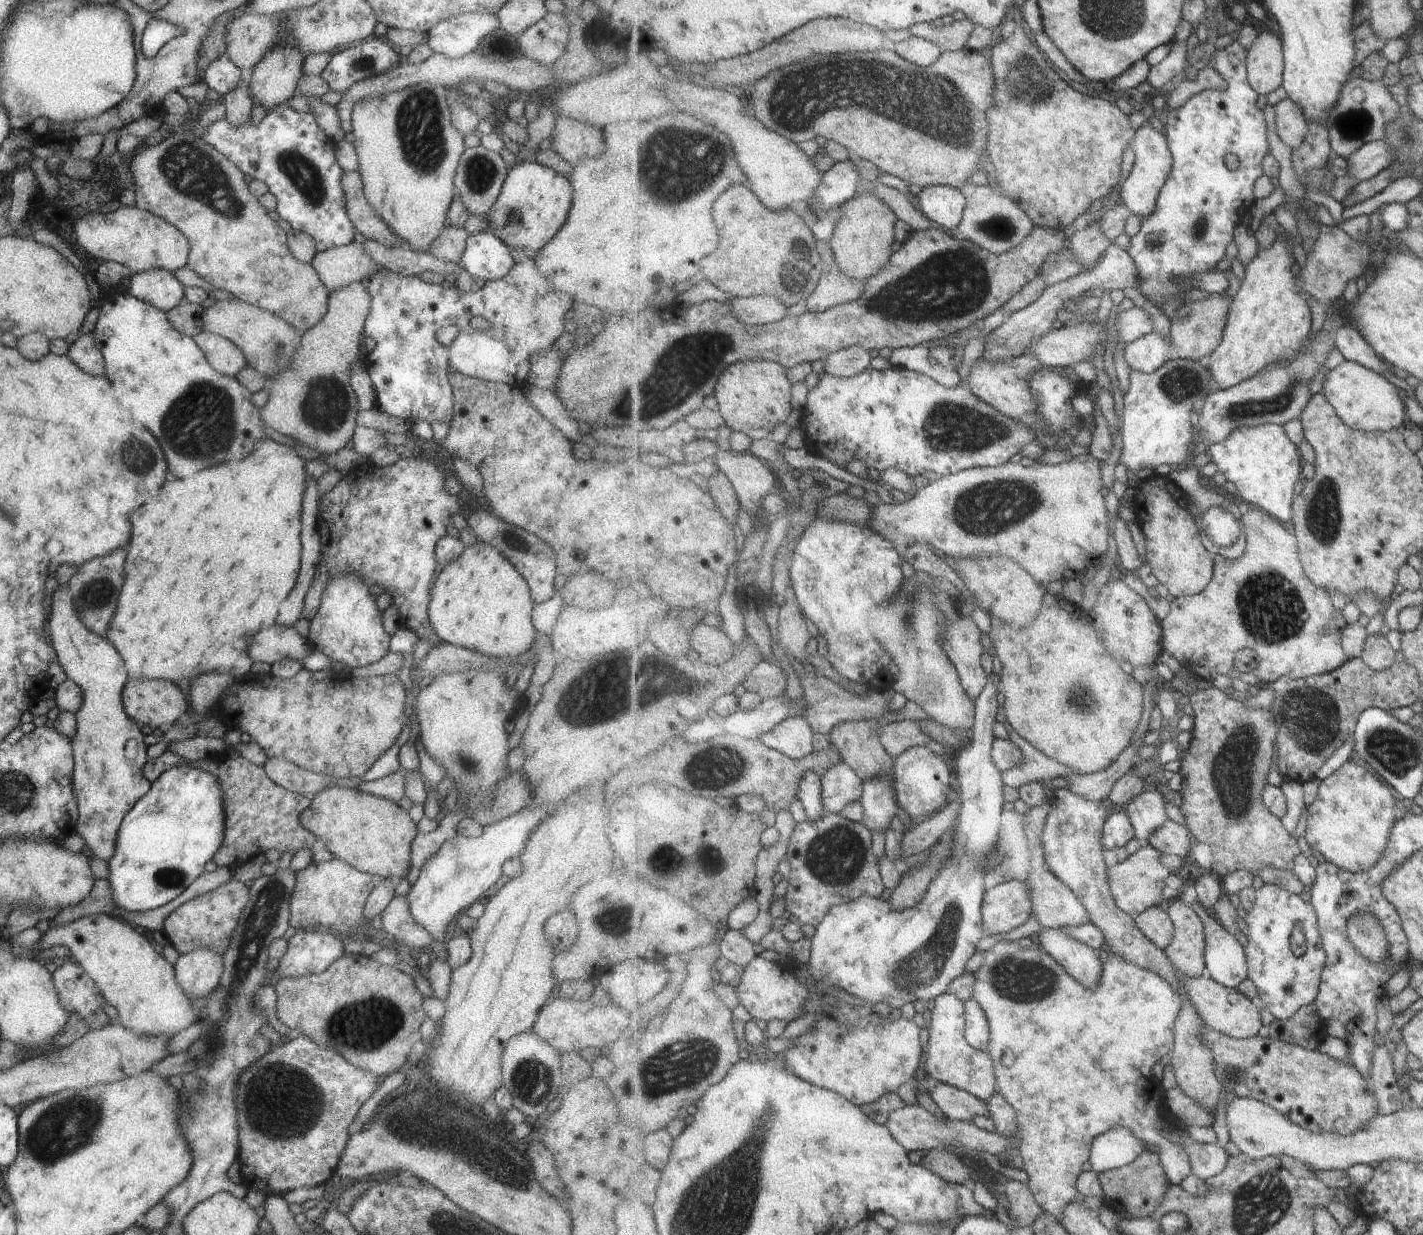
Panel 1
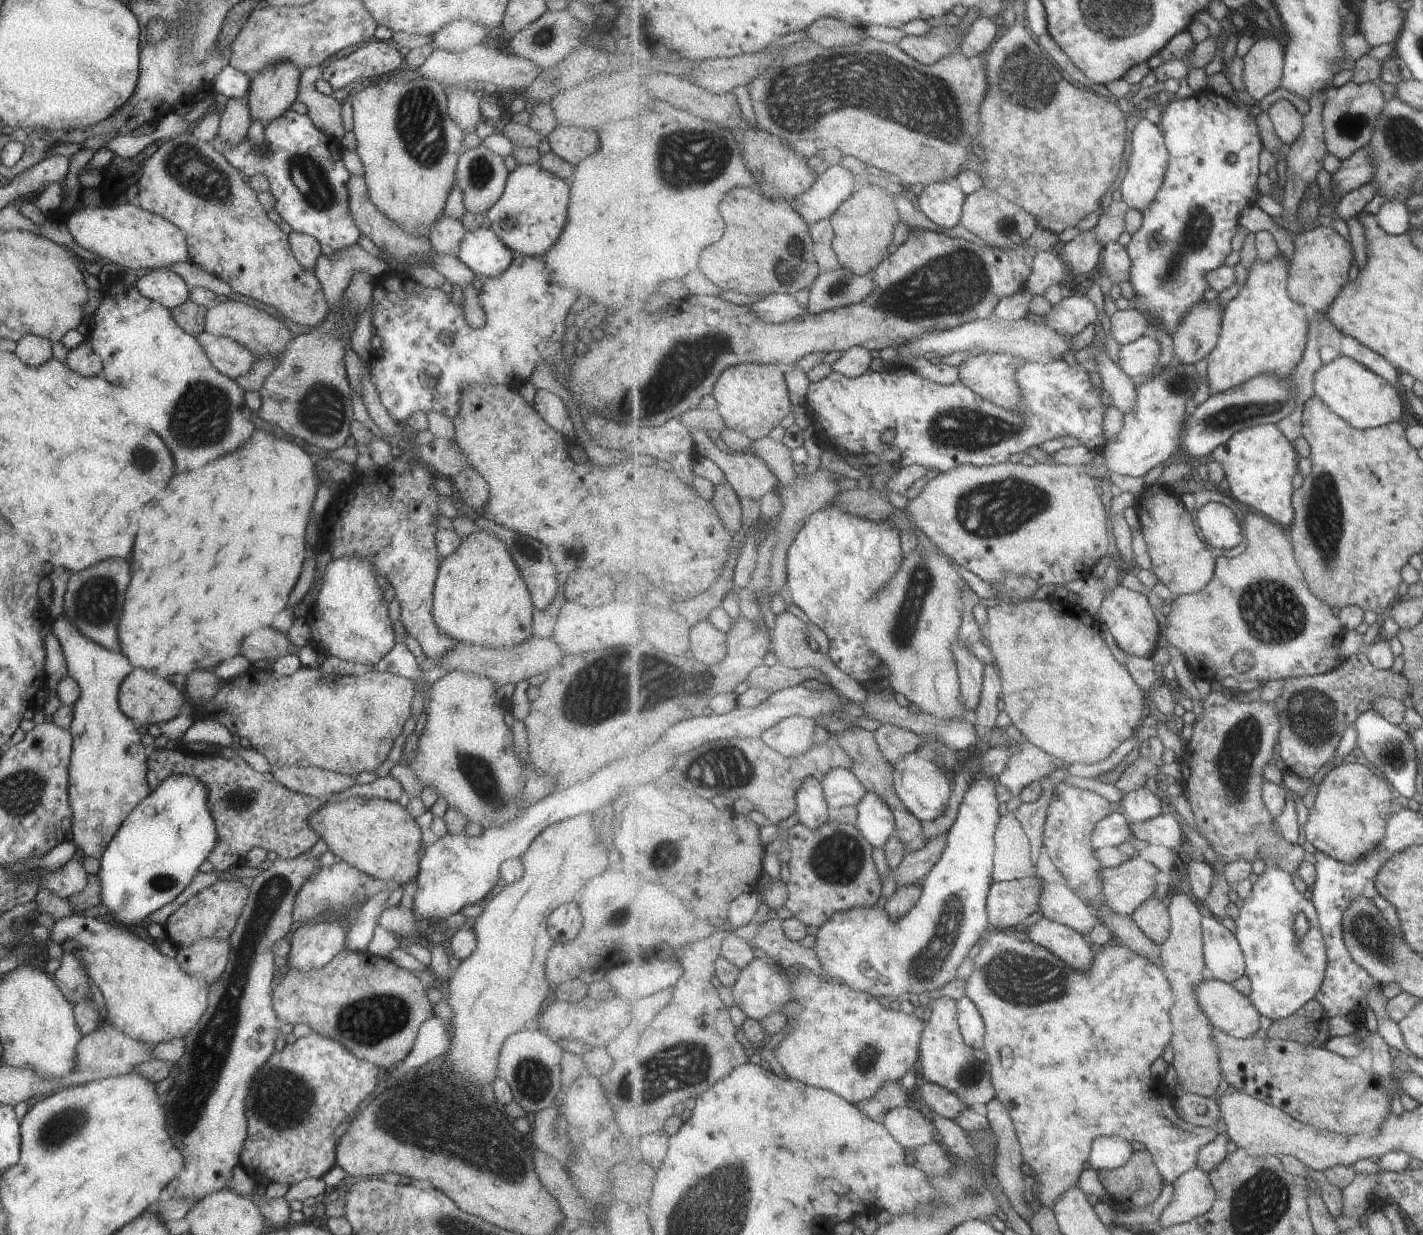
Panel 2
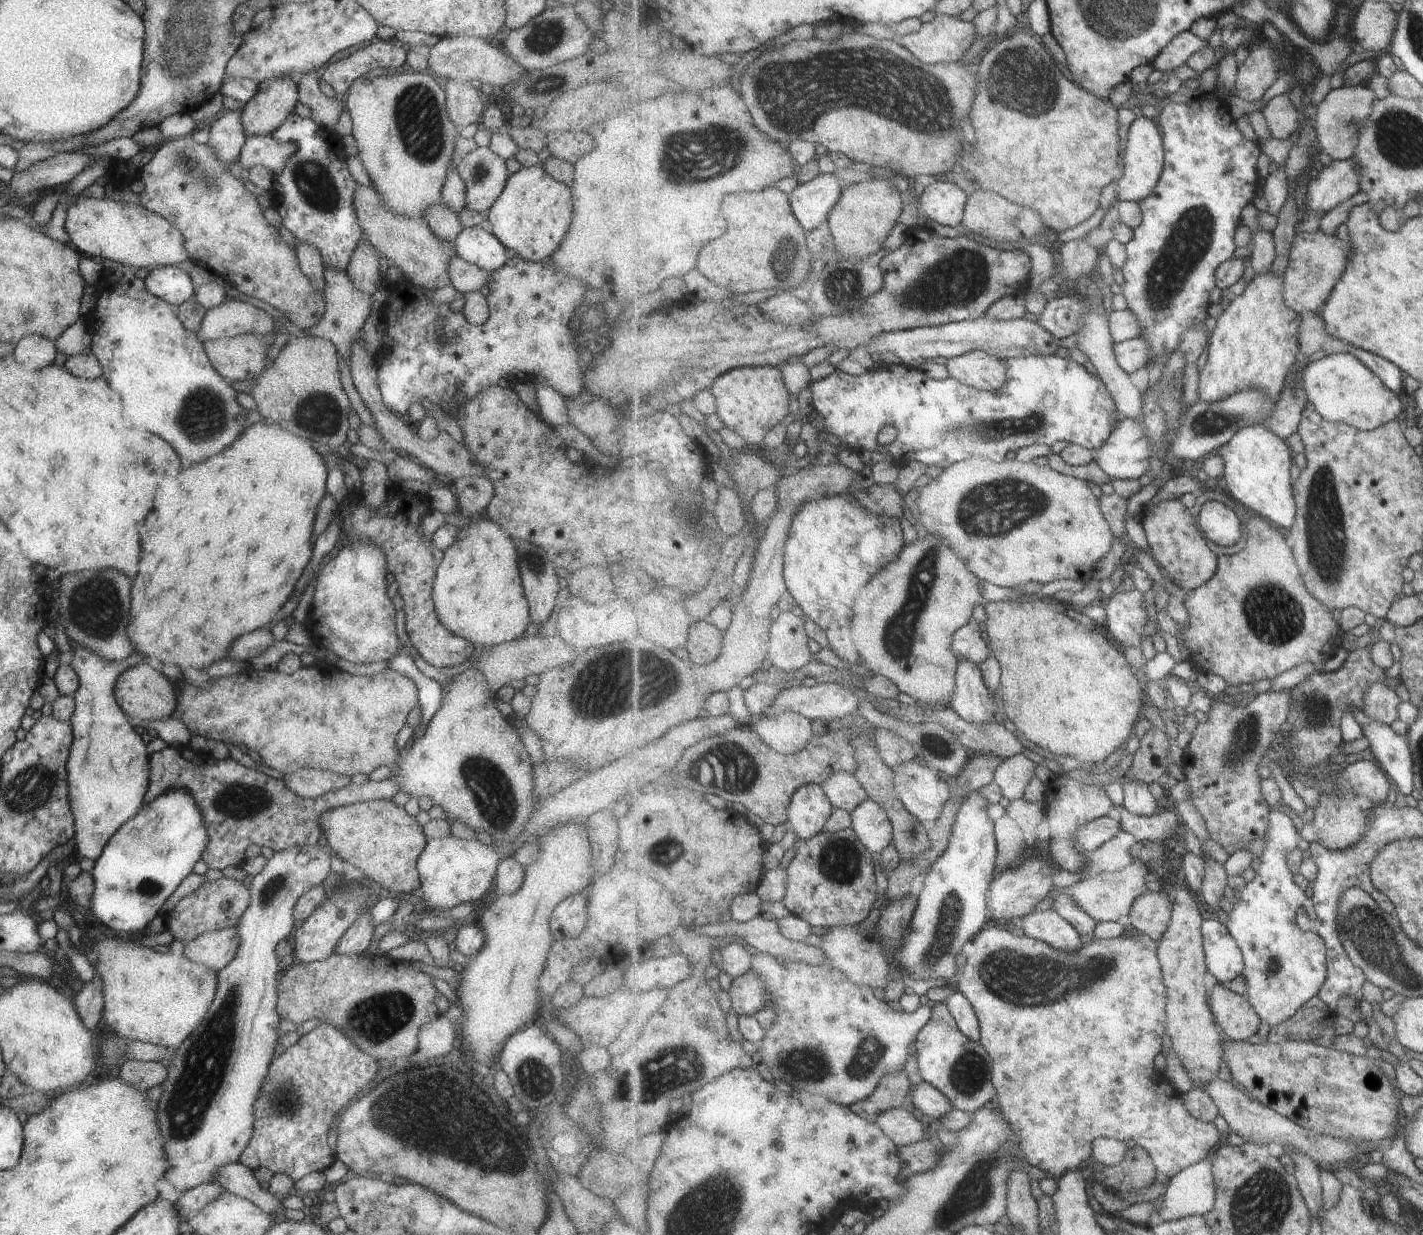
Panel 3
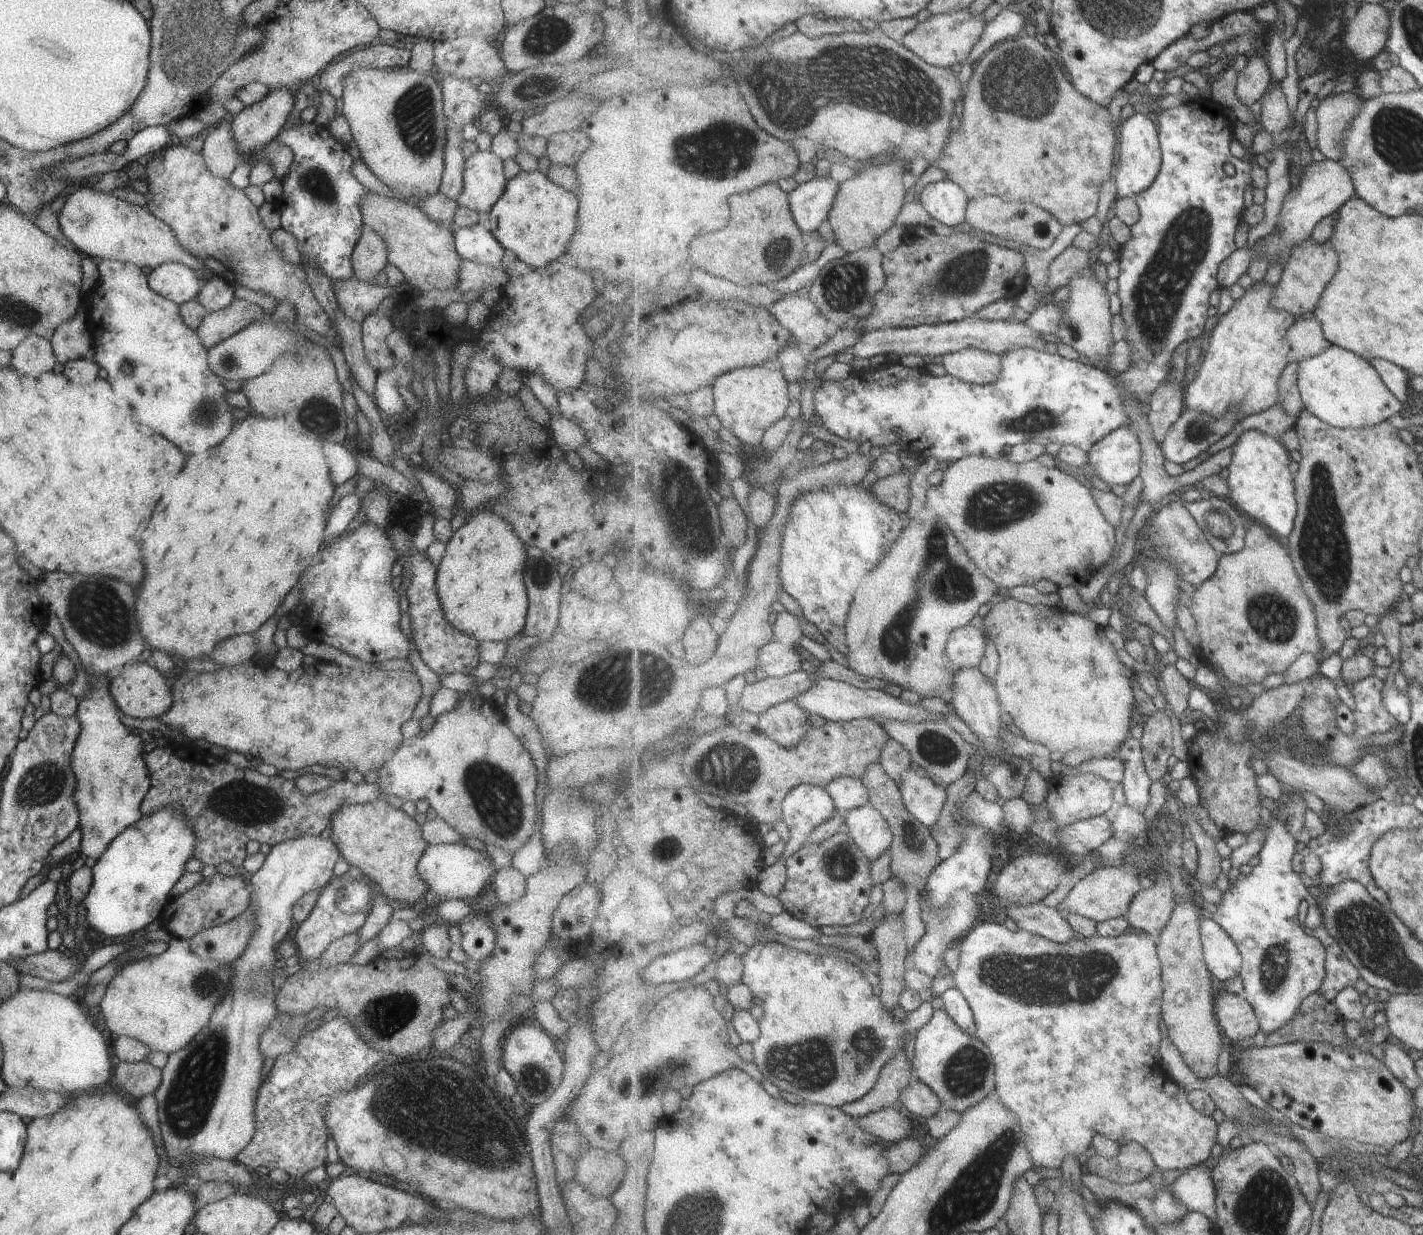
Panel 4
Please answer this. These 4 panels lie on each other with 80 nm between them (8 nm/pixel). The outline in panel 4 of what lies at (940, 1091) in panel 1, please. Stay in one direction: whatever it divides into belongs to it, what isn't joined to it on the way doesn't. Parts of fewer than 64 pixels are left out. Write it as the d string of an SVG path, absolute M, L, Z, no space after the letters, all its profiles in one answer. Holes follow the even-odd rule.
M913 1079L902 1092L899 1105L905 1106L910 1114L922 1117L934 1117L942 1107L939 1097L920 1080Z

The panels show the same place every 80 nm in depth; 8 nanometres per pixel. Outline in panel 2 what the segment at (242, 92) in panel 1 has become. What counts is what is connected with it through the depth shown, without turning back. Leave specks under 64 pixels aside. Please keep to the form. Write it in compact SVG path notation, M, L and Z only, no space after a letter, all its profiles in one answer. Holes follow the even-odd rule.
M246 97L227 99L215 135L219 135L228 145L236 145L246 136L250 121Z

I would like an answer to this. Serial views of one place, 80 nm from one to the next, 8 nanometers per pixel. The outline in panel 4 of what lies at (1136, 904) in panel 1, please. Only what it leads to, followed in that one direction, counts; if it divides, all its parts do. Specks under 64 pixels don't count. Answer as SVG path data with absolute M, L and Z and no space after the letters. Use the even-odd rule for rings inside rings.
M1099 866L1083 880L1080 880L1070 891L1058 908L1086 916L1096 923L1120 919L1129 914L1129 907L1138 892L1143 890L1135 870L1130 873L1115 866Z

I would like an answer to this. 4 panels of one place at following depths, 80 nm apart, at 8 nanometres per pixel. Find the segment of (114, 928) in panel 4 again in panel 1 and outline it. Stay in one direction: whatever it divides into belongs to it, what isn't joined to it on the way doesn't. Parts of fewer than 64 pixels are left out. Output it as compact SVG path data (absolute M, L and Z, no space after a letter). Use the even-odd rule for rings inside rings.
M181 763L161 771L150 783L150 788L130 807L123 816L109 861L109 885L114 905L128 912L143 912L167 904L181 894L203 871L204 866L217 853L224 838L224 806L222 791L216 778Z

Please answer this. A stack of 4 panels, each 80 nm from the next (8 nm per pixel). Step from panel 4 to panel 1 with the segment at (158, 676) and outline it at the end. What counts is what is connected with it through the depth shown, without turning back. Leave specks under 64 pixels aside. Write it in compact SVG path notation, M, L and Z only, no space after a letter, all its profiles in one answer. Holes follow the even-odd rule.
M128 678L122 688L121 698L125 714L140 727L148 725L152 730L156 727L165 729L175 723L179 716L188 714L187 702L177 684L161 679Z

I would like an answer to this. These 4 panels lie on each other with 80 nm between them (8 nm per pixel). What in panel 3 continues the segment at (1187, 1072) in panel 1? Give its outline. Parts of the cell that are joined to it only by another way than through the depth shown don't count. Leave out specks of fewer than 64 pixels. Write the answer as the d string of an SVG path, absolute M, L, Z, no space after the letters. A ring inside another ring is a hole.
M1179 887L1172 904L1172 921L1163 940L1157 944L1164 981L1168 988L1168 1035L1172 1041L1173 1052L1181 1059L1183 1066L1192 1078L1195 1089L1203 1090L1219 1076L1224 1046L1221 1046L1221 1034L1215 1024L1215 1015L1207 1004L1206 954L1202 922L1209 912L1197 898L1191 896L1191 890Z

